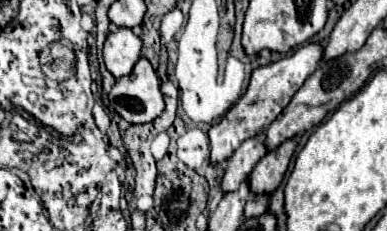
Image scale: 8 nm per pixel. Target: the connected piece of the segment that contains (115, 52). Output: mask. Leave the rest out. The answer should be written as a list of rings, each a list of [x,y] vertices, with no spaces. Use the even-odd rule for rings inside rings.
[[[117,27],[109,33],[105,41],[103,57],[105,57],[105,65],[109,73],[115,79],[129,75],[133,71],[135,63],[141,57],[141,45],[143,45],[141,39],[125,27]]]

